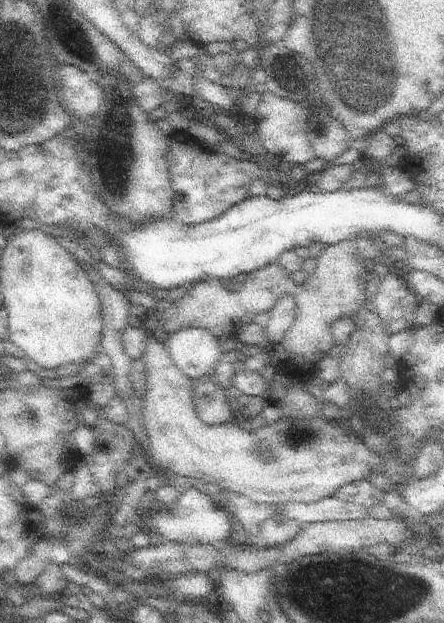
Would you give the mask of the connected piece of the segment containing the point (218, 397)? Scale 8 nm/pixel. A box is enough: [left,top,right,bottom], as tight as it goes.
[192,378,234,426]

